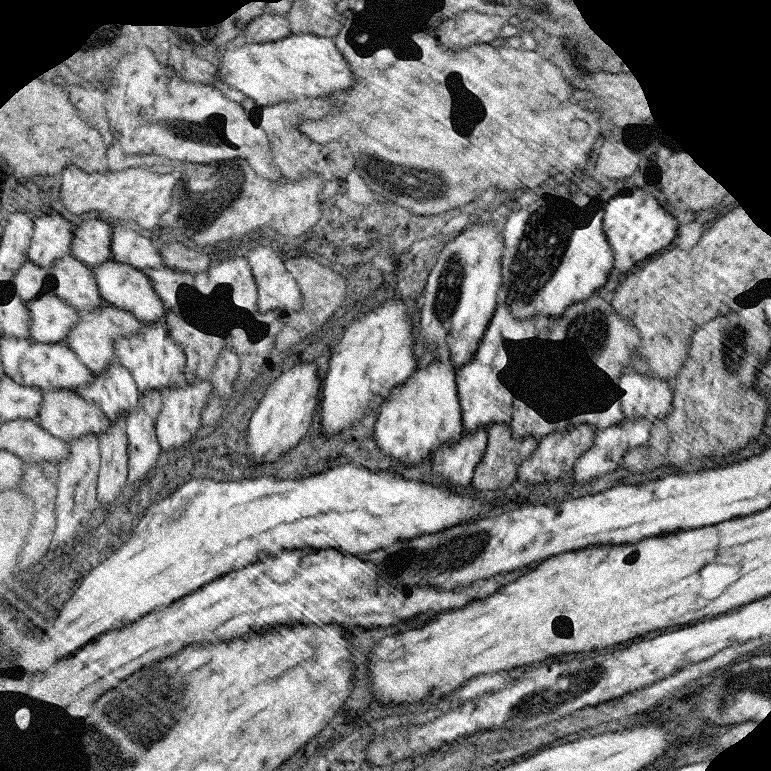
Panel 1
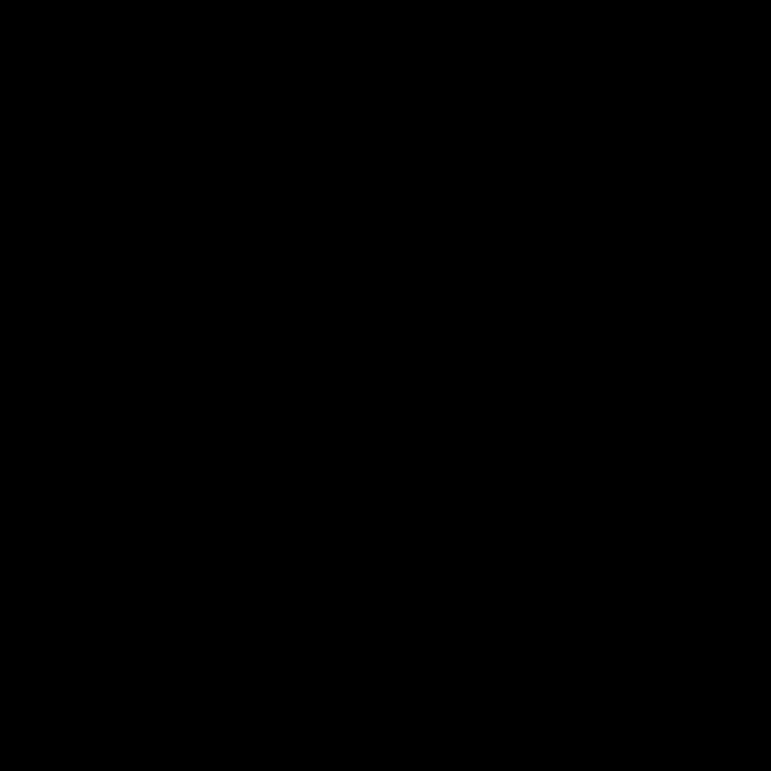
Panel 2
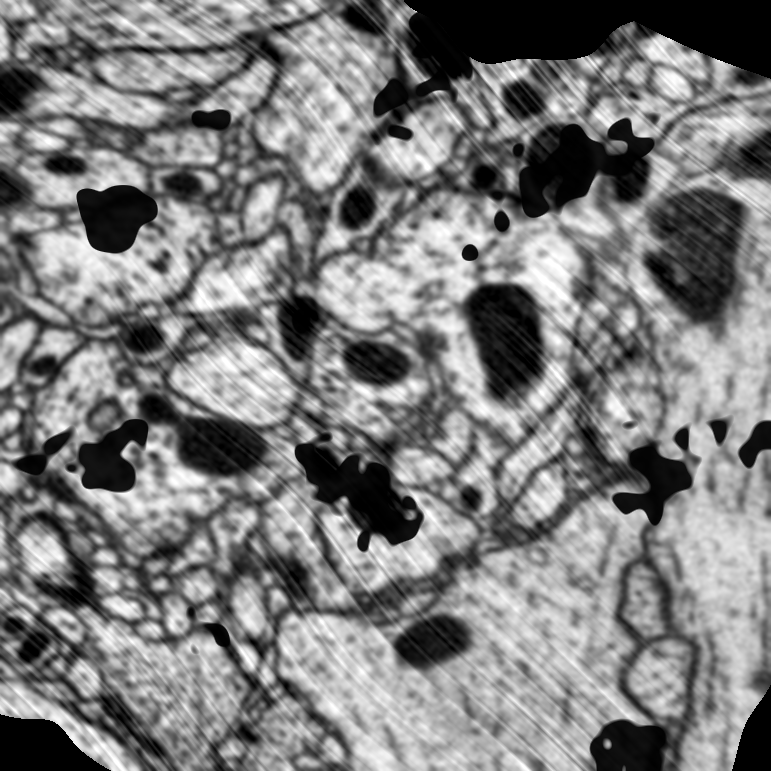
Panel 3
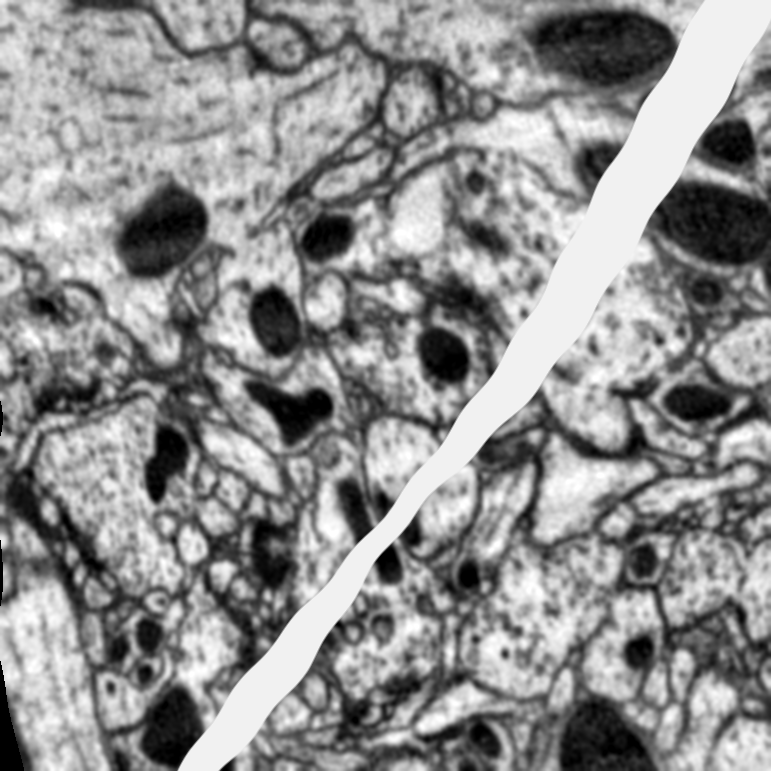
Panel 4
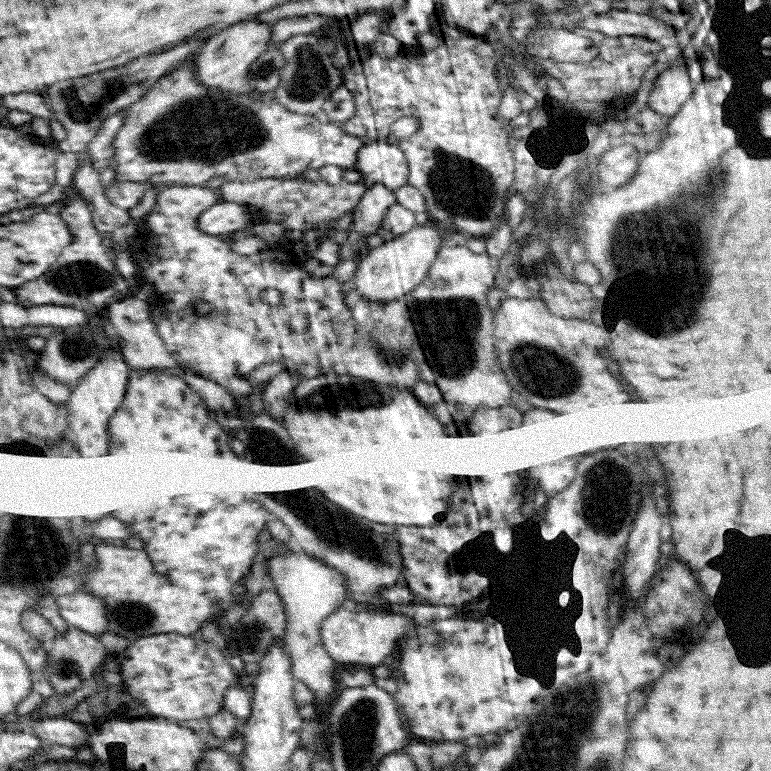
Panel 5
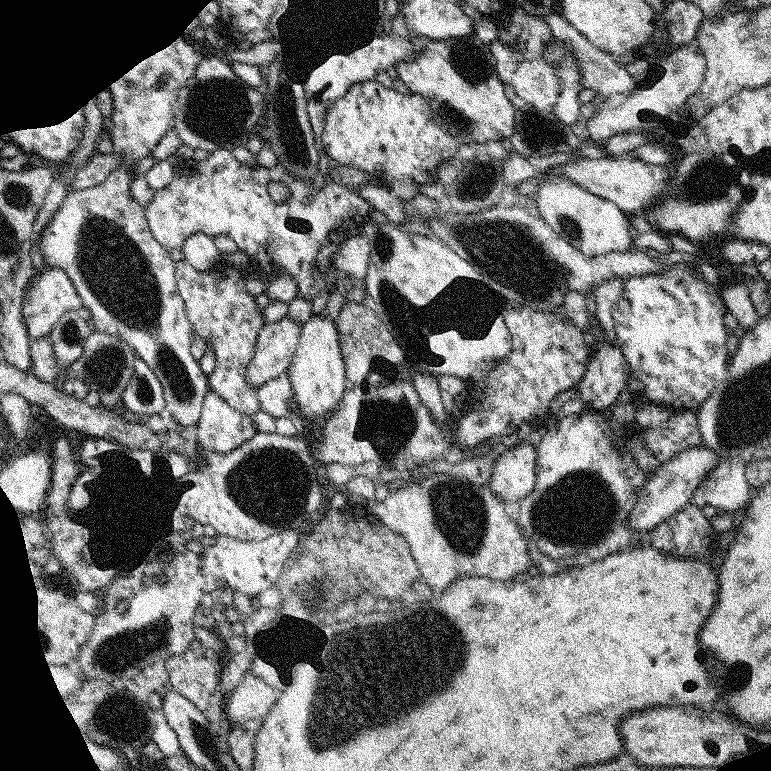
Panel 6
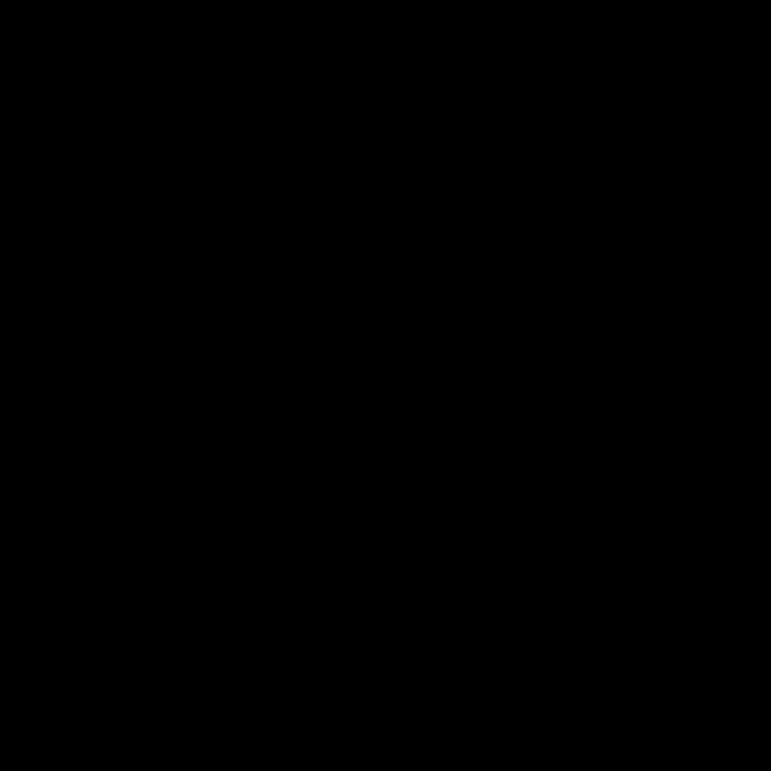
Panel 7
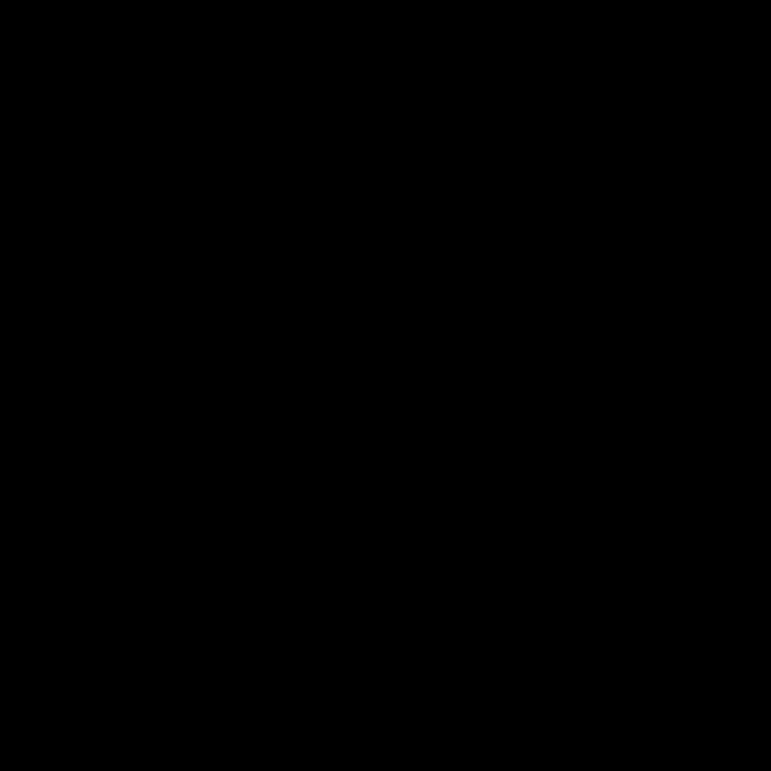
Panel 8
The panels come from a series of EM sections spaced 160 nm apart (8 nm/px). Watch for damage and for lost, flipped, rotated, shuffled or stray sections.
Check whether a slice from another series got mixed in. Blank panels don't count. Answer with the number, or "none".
1

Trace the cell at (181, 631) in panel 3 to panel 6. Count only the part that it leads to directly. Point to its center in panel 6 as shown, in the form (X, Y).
(277, 342)

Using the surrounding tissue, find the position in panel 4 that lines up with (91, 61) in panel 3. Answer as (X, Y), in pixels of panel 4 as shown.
(753, 649)

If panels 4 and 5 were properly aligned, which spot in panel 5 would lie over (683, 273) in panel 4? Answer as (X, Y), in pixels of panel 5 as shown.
(485, 746)

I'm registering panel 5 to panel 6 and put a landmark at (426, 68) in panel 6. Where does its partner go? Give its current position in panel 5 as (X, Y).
(135, 579)

